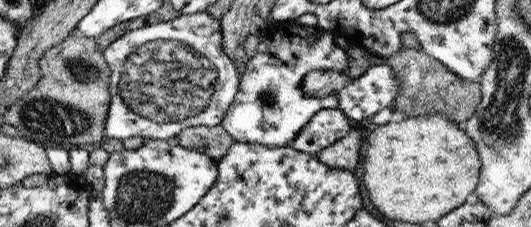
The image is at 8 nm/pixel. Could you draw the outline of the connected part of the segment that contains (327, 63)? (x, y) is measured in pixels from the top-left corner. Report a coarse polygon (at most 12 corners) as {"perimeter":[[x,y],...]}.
{"perimeter":[[295,20],[261,33],[220,123],[237,142],[289,146],[337,96],[305,96],[347,69],[332,32]]}

